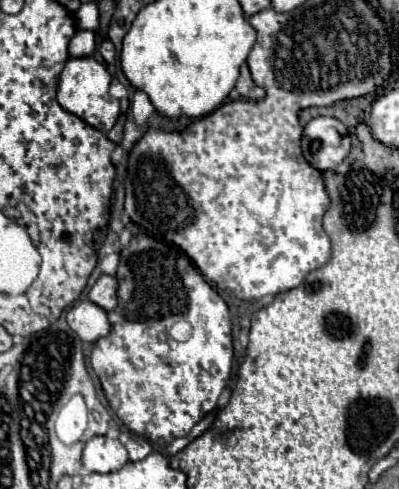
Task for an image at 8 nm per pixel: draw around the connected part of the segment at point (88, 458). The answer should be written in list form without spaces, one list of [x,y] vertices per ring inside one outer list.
[[[95,436],[83,448],[83,466],[91,472],[115,472],[129,462],[125,446],[117,438]]]

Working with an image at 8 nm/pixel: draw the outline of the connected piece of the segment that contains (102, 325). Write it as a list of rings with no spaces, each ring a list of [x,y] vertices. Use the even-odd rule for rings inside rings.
[[[89,300],[77,302],[67,312],[67,324],[85,342],[95,342],[97,338],[109,334],[107,312]]]

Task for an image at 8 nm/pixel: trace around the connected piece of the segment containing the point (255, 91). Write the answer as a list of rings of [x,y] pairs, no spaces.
[[[245,64],[241,66],[241,76],[239,76],[235,88],[237,88],[237,92],[239,92],[243,98],[247,98],[247,100],[261,100],[261,98],[265,96],[265,90],[253,84],[253,80],[251,80],[251,76],[249,76],[249,68],[247,68]]]

